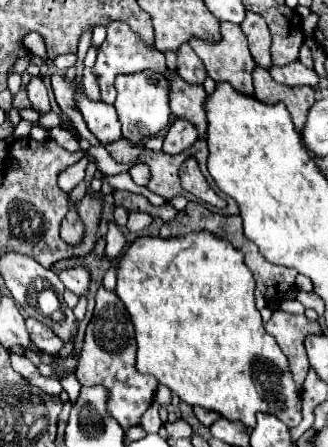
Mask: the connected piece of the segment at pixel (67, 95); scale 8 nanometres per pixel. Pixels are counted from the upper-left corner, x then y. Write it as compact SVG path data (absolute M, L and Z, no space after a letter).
M56 73L50 77L50 81L52 81L52 91L54 91L54 97L56 97L56 103L60 105L62 113L70 119L72 127L76 129L76 135L78 135L78 137L84 137L92 147L98 147L100 141L96 141L96 137L92 137L90 129L86 127L86 123L84 123L84 119L82 119L82 115L80 115L80 111L78 111L78 107L76 107L76 103L74 103L72 85L66 83L66 81L64 81L60 75L56 75Z

